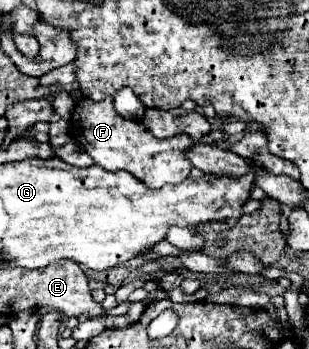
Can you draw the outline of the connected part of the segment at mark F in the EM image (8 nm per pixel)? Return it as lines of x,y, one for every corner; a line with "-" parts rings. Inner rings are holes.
105,97
103,101
79,99
71,115
71,129
75,141
95,159
95,163
103,169
121,169
133,173
147,187
163,187
167,183
183,183
193,169
187,153
193,147
193,139
187,133
157,139
149,129
141,125
141,121
125,119
117,111
113,111
113,97

